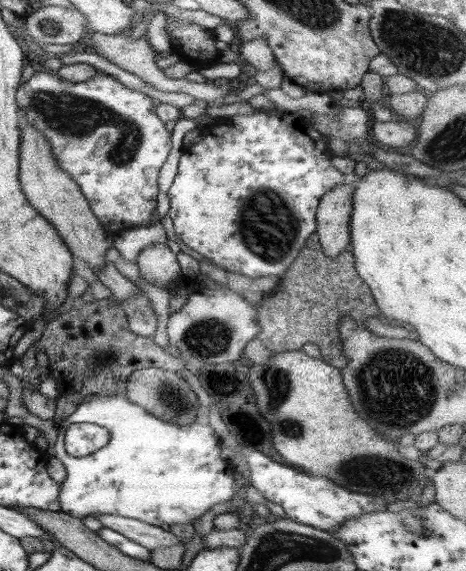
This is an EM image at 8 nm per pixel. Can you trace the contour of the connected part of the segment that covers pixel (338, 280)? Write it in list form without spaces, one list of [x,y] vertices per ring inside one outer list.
[[[313,233],[308,235],[303,247],[298,251],[298,257],[286,268],[279,282],[267,294],[261,294],[262,298],[255,304],[256,321],[260,325],[260,333],[257,338],[272,353],[299,350],[306,342],[312,342],[319,348],[320,359],[334,368],[341,369],[347,361],[343,355],[340,333],[337,326],[340,317],[346,315],[354,320],[358,326],[366,327],[362,322],[366,316],[378,318],[380,311],[373,301],[368,286],[364,284],[353,266],[353,255],[349,248],[338,253],[338,256],[328,258],[324,256],[319,246],[319,237]]]

